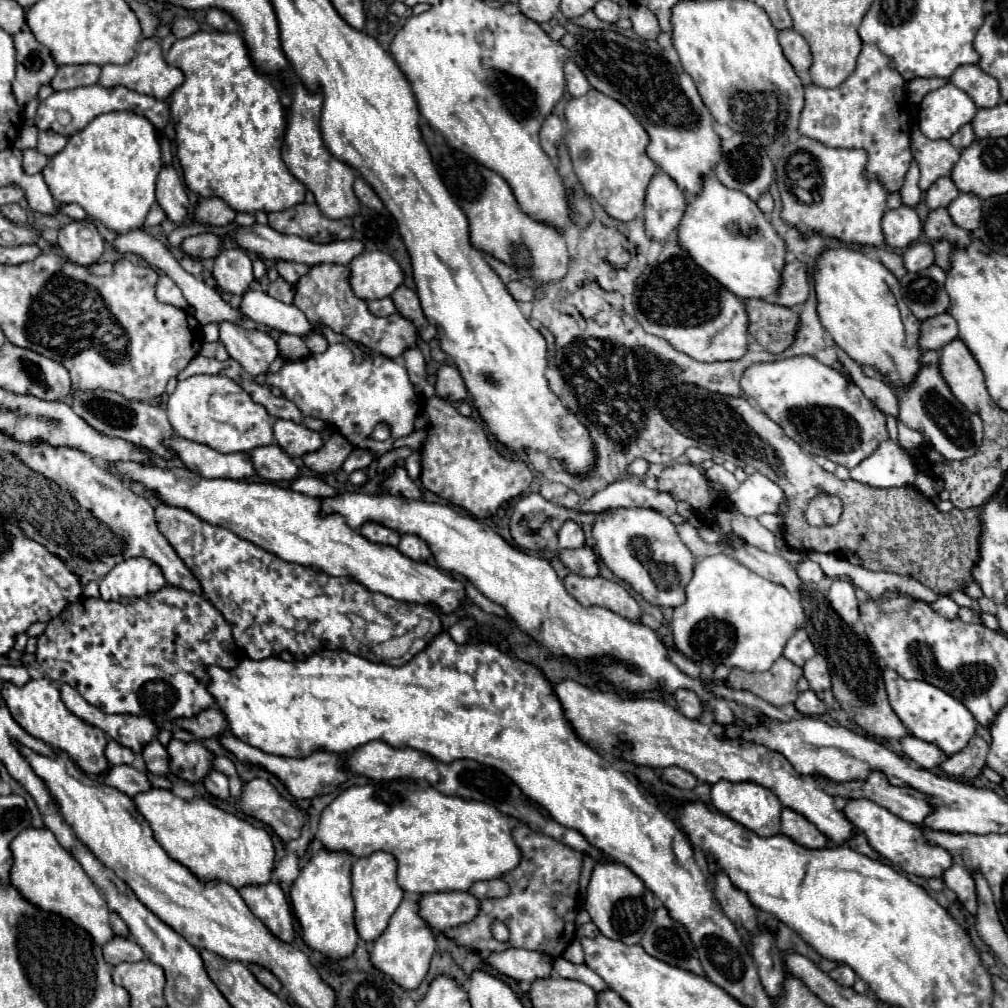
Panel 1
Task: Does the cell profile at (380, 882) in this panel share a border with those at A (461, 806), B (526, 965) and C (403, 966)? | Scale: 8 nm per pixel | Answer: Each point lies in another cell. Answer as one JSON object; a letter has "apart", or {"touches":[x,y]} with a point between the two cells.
{"A":{"touches":[396,864]},"B":"apart","C":{"touches":[387,924]}}

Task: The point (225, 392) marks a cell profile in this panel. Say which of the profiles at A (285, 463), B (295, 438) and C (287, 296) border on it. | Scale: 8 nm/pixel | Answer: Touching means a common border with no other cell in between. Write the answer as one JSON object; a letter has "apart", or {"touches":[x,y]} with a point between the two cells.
{"A":{"touches":[262,446]},"B":{"touches":[272,431]},"C":"apart"}

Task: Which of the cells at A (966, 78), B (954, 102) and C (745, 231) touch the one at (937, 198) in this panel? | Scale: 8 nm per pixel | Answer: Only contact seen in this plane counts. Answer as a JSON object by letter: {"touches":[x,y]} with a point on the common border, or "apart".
{"A":"apart","B":"apart","C":"apart"}

